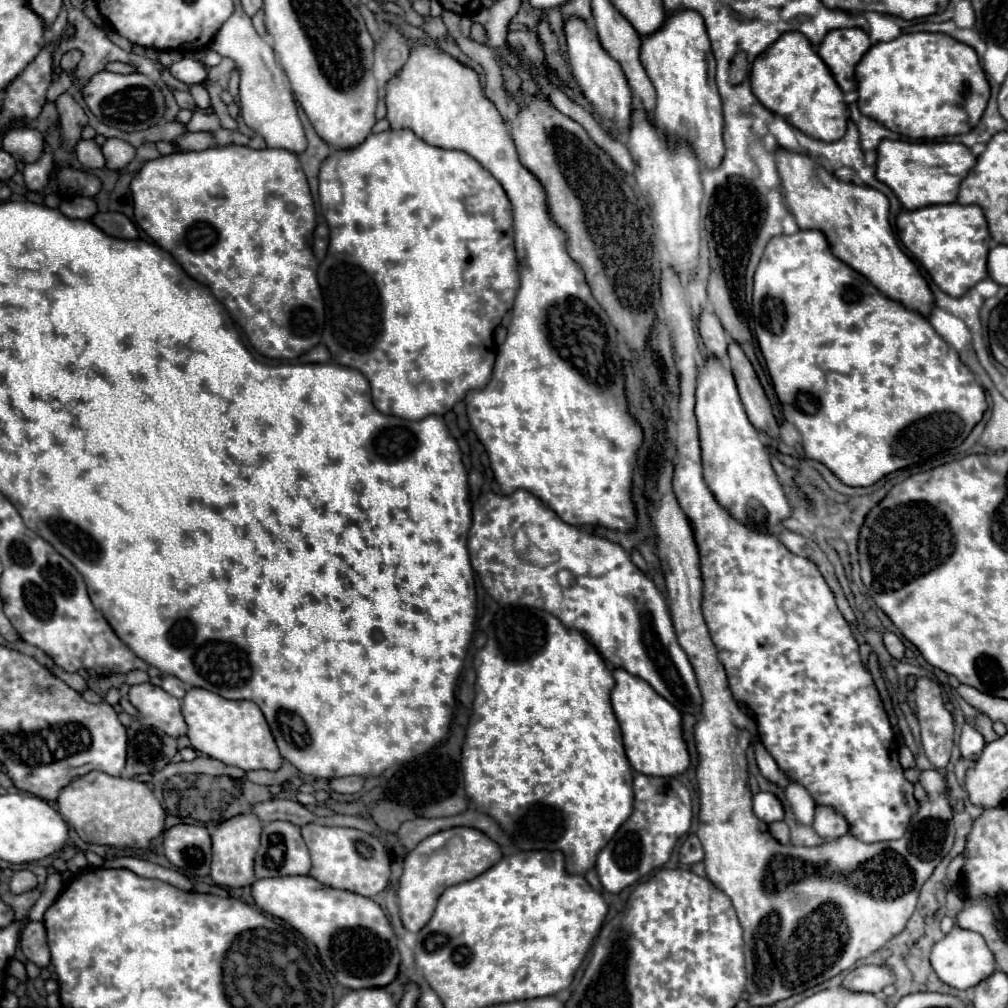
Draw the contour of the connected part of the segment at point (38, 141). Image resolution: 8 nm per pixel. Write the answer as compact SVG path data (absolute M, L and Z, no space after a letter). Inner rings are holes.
M19 126L19 128L7 130L1 144L3 144L5 152L9 152L15 160L35 162L41 156L45 142L43 142L43 134L39 130Z

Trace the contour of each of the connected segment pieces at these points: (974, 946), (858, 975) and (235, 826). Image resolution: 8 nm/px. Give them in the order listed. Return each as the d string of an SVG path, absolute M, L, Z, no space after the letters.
M955 926L941 942L935 944L935 948L931 952L931 966L945 984L959 988L959 990L973 988L981 980L985 980L985 976L991 976L995 972L993 952L989 952L983 936L977 932L961 930L959 926Z
M859 966L849 972L843 986L857 992L881 992L885 986L895 982L895 974L889 966Z
M241 814L233 816L229 820L223 820L213 830L213 862L211 862L211 878L219 886L229 888L241 888L255 880L253 876L253 856L257 852L261 836L261 820L255 814Z

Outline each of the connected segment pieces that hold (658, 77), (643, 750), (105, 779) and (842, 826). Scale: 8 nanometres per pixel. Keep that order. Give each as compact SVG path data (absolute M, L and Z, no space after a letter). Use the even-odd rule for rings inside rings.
M677 10L665 18L659 30L641 36L641 64L657 92L655 126L665 136L687 140L703 166L719 166L725 154L723 112L715 84L715 60L701 16L693 10Z
M617 668L613 672L615 688L611 692L613 712L619 720L625 752L635 772L645 776L679 776L691 766L691 756L683 738L683 720L679 710L661 698L645 680Z
M97 770L67 784L59 792L57 806L61 816L75 828L81 840L89 844L147 848L149 842L163 832L165 822L165 810L147 784L133 778L109 776Z
M821 804L815 808L813 828L825 840L835 840L849 832L849 824L845 824L845 816L833 812L833 808L821 808Z

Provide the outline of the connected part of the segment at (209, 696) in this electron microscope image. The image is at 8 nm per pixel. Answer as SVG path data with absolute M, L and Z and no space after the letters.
M189 688L183 698L183 718L187 722L187 738L191 746L207 754L209 758L221 760L223 764L237 766L243 770L279 770L283 758L271 736L267 720L257 704L249 700L227 700L205 688Z

